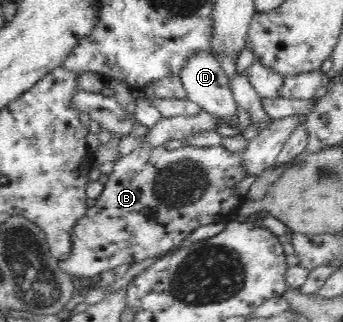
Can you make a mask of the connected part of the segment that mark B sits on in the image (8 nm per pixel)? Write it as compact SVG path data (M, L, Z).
M184 144L183 147L178 149L167 150L165 145L156 146L156 148L144 148L142 146L136 147L128 155L121 156L115 161L113 171L109 174L109 179L104 184L103 191L100 196L95 200L93 207L90 207L84 216L78 220L78 224L74 226L72 232L72 252L71 256L66 261L59 261L59 266L71 276L76 277L94 277L98 278L103 272L114 269L123 264L133 264L134 262L144 261L147 258L164 257L167 252L173 253L180 248L182 240L190 238L190 234L206 224L214 224L214 222L226 221L233 213L236 214L237 209L243 203L245 198L236 195L236 186L238 182L242 182L246 178L246 169L242 163L242 153L232 152L221 144L213 147L194 147Z

